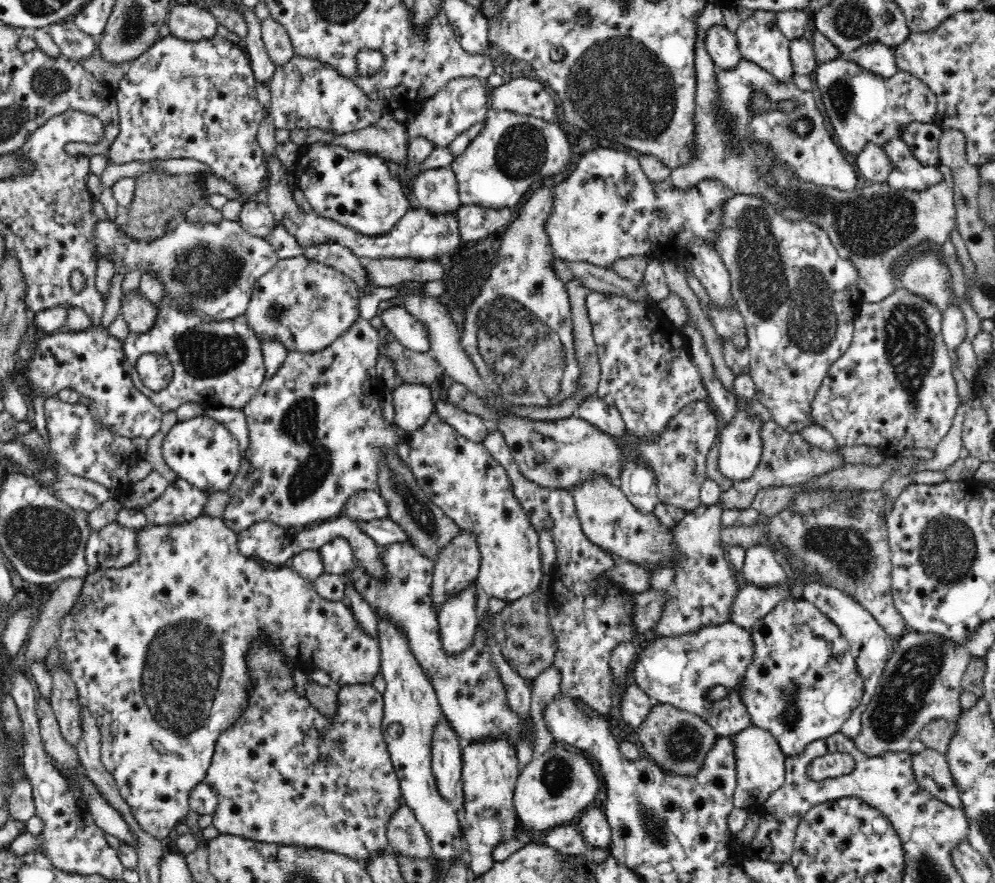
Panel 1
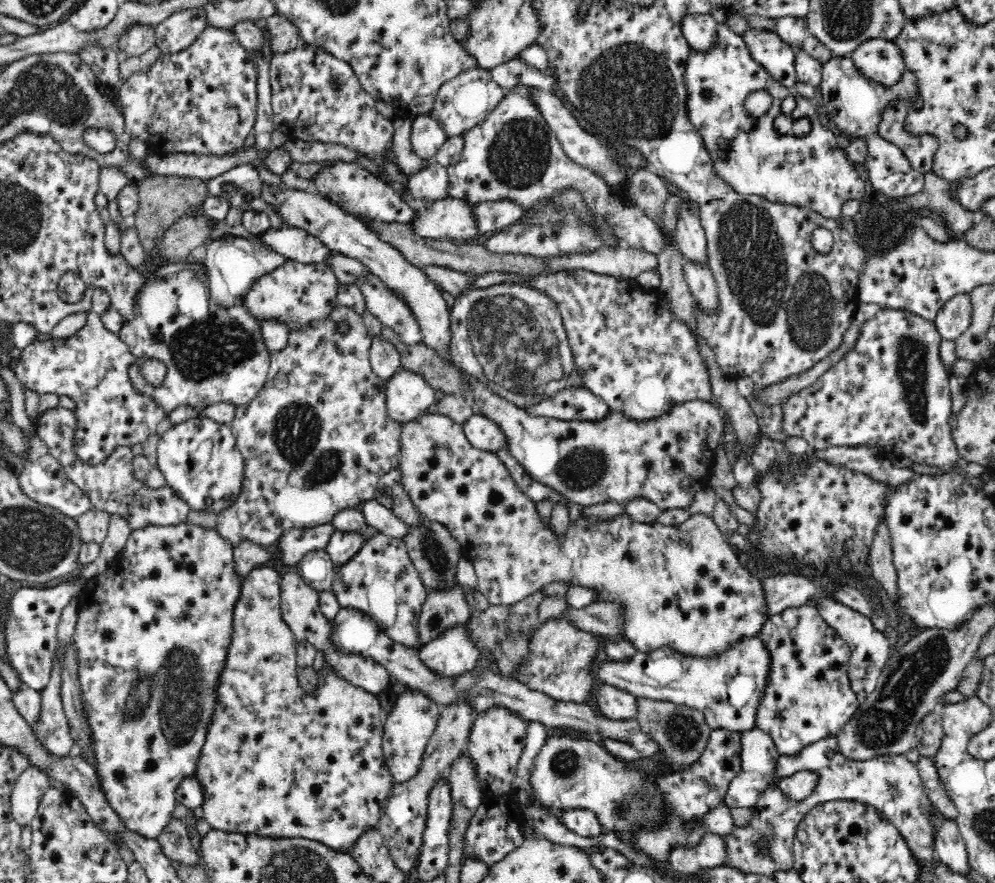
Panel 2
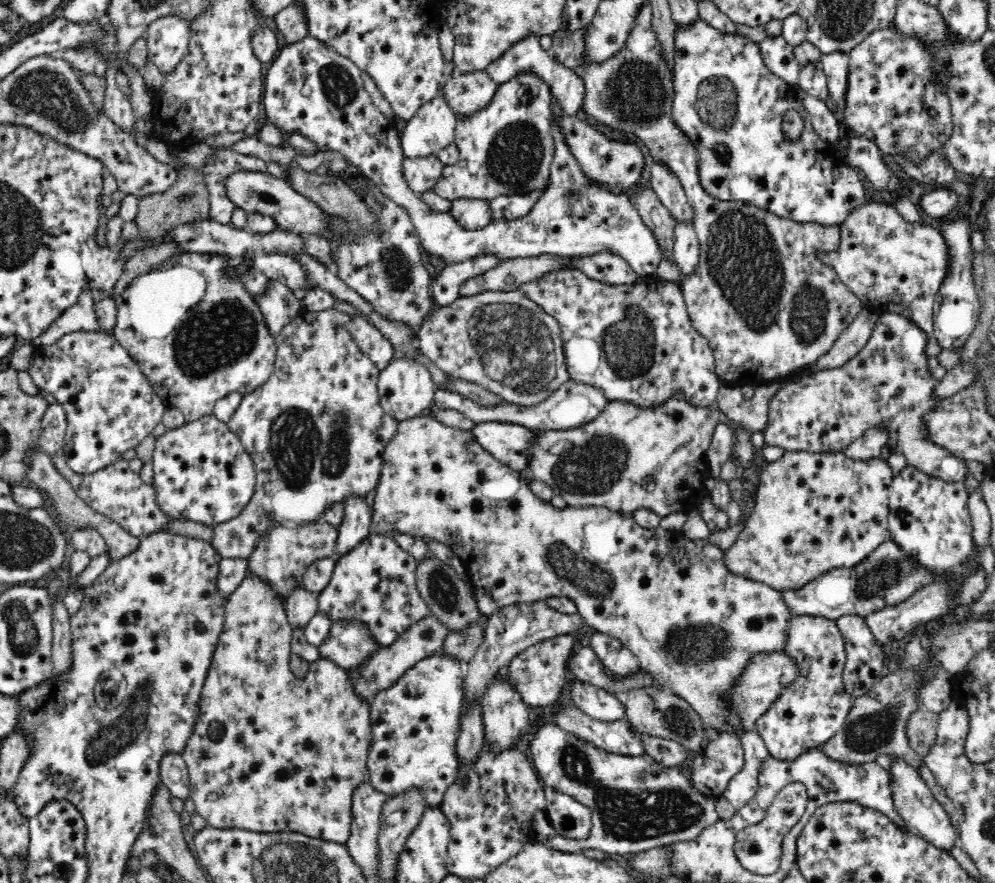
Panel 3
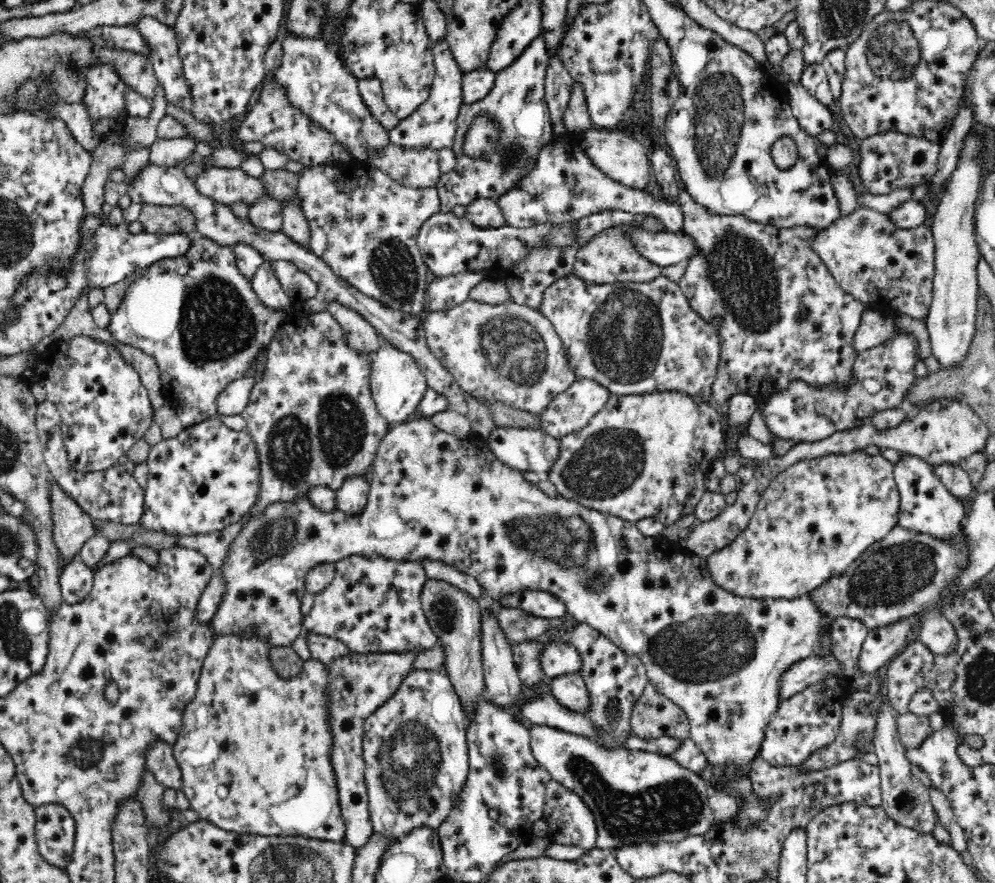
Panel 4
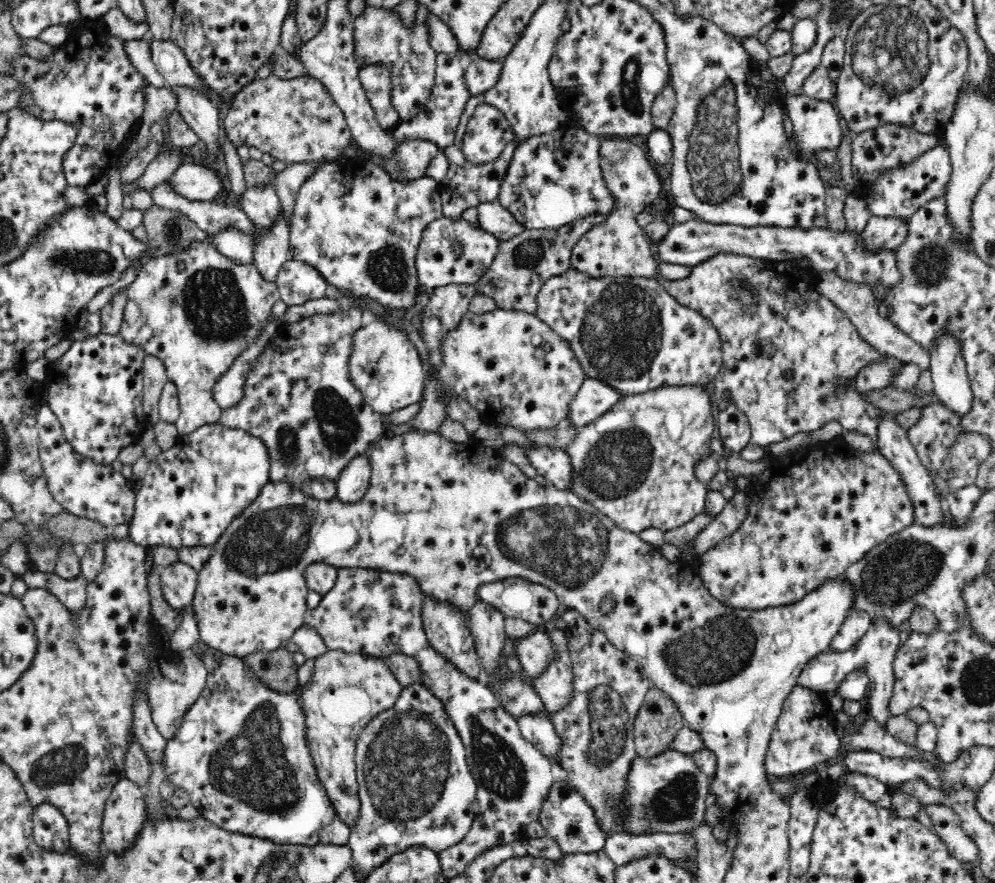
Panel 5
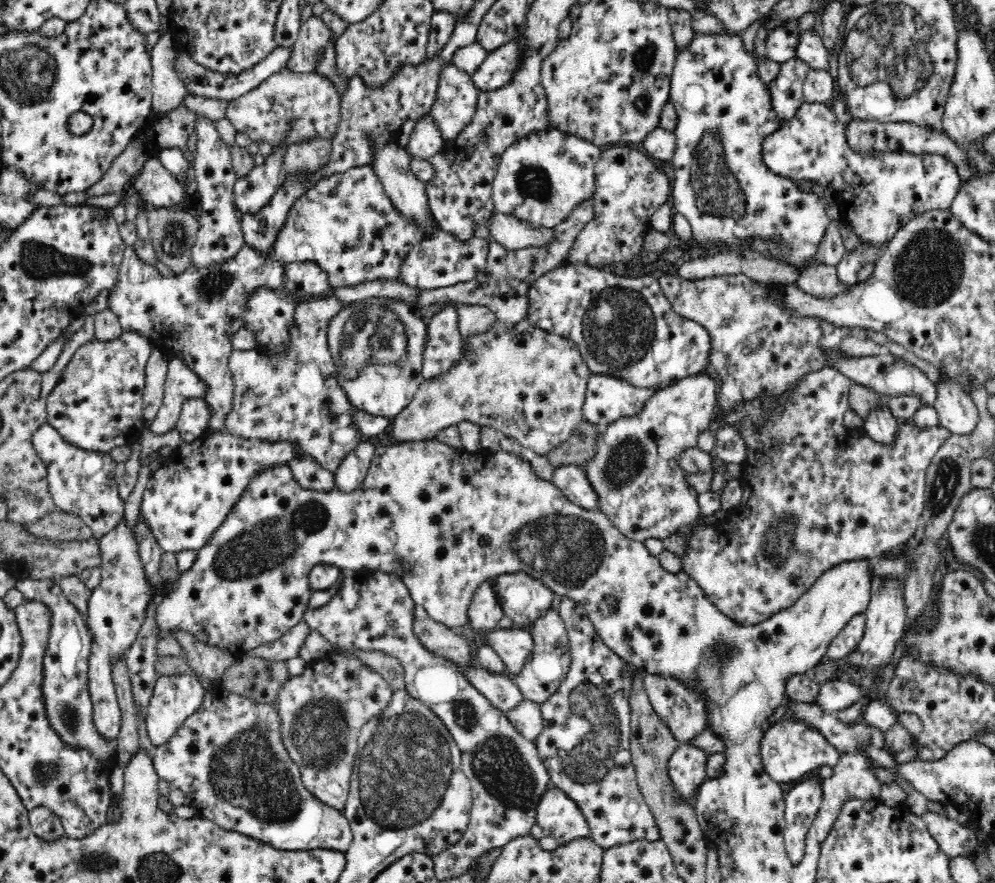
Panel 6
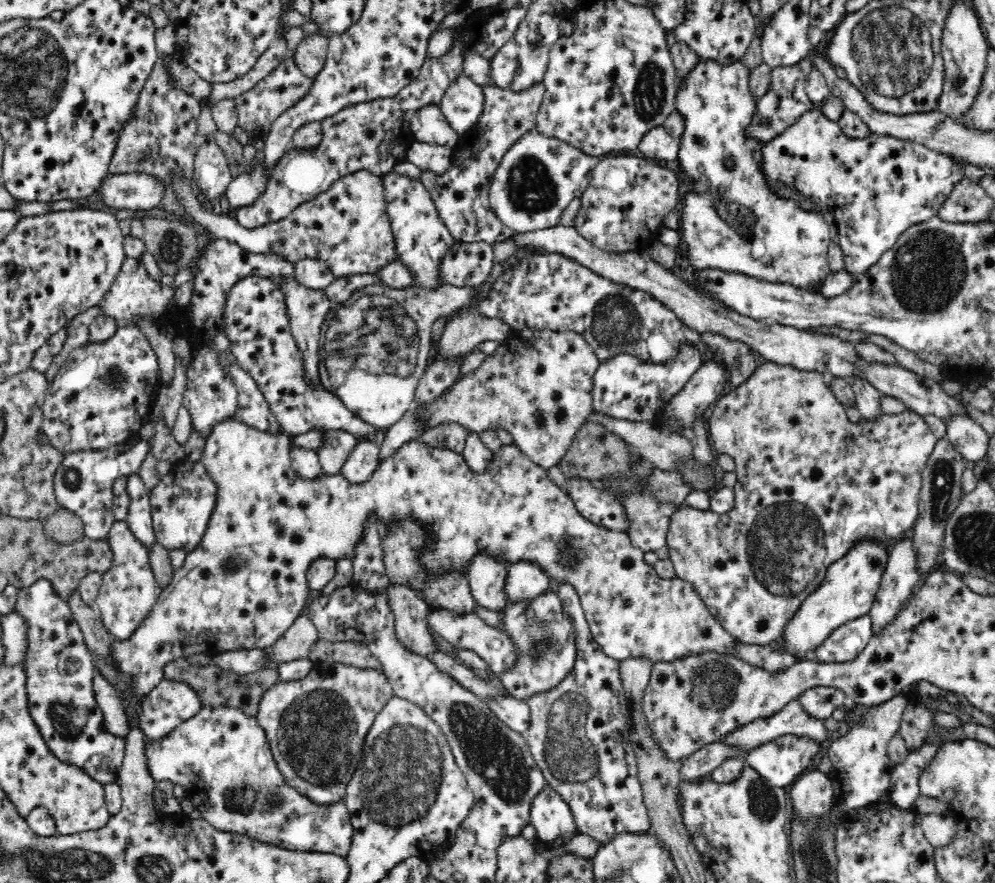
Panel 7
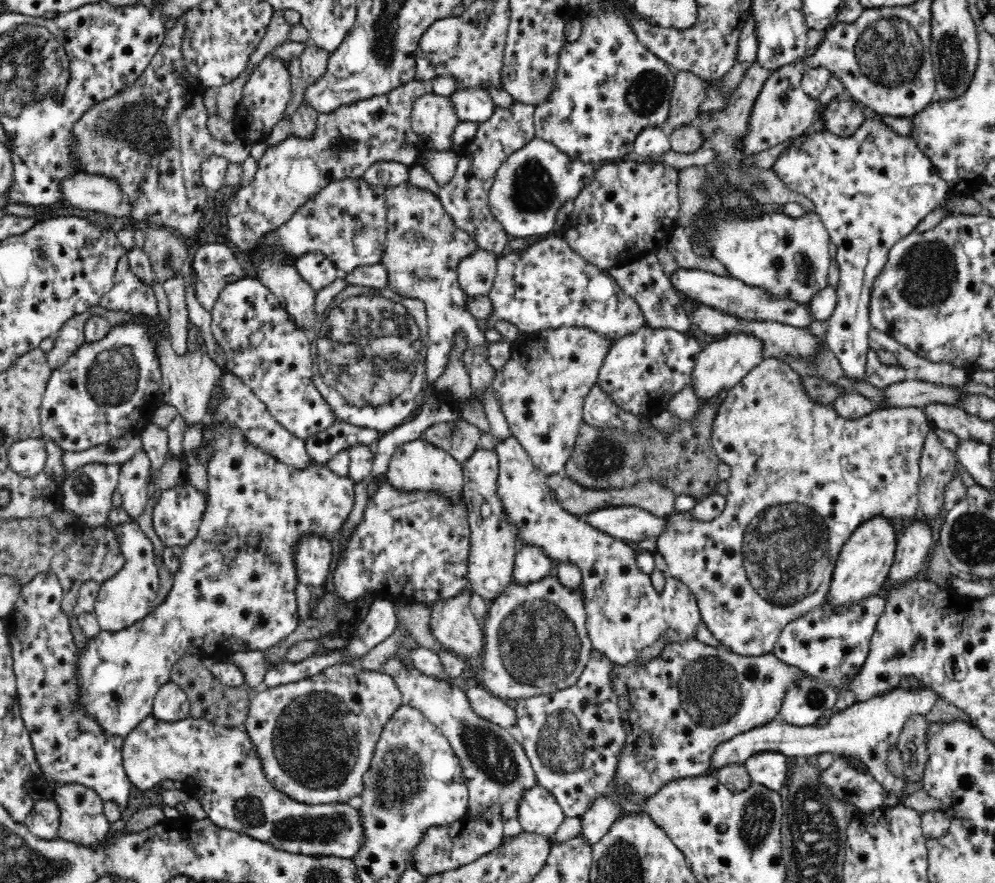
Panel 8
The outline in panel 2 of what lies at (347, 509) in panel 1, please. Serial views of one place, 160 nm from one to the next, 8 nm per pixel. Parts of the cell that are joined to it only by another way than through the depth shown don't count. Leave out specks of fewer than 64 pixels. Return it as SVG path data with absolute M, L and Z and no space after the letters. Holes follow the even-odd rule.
M370 499L363 501L358 509L364 513L366 521L378 529L378 532L403 540L408 526L390 508L382 506L376 499Z

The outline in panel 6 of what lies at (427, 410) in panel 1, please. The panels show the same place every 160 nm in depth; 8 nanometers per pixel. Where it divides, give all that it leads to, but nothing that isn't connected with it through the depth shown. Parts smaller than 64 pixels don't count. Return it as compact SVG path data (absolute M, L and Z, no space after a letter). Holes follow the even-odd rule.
M367 298L361 302L344 302L344 308L333 319L327 336L336 368L339 368L338 382L358 410L394 418L412 402L415 392L424 380L423 352L427 338L427 326L417 316L417 308L390 298Z

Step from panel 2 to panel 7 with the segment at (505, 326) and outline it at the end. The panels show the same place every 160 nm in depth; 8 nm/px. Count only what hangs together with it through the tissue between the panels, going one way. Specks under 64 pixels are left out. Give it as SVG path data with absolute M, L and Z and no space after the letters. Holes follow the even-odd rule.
M522 328L522 330L513 329L510 331L509 336L501 341L497 341L496 352L490 356L486 355L486 358L482 360L482 364L474 370L474 372L466 372L460 375L453 385L450 385L443 393L440 393L437 397L434 397L431 401L424 401L419 404L417 408L417 420L420 423L420 429L422 429L422 435L428 430L441 427L442 424L460 424L463 428L469 431L475 431L476 433L484 432L484 430L504 431L512 436L513 444L517 446L525 455L528 455L534 462L542 465L545 469L550 468L557 464L559 460L566 454L568 447L574 441L578 430L593 417L592 414L592 377L599 368L600 361L592 353L592 348L587 346L586 339L574 332L561 331L537 331L532 328Z

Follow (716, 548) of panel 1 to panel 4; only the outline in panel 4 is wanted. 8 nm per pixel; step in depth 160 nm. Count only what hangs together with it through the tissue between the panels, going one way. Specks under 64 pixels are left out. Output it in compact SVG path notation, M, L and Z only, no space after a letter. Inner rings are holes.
M421 417L413 422L393 424L385 438L378 446L374 468L369 477L369 493L366 506L358 516L346 516L341 510L322 512L306 498L300 498L292 504L270 504L264 510L264 514L252 518L248 524L244 524L242 533L228 556L228 562L220 570L228 579L226 584L226 598L220 604L211 620L214 624L214 636L220 633L239 633L254 629L260 635L264 635L274 646L286 646L304 632L300 611L300 603L305 593L305 578L315 565L322 563L335 563L352 553L364 553L373 555L380 553L394 559L408 559L421 561L422 557L430 557L453 564L462 573L474 577L479 582L481 593L479 602L482 609L488 613L495 613L504 607L504 598L516 596L522 592L541 590L558 597L566 605L566 610L578 623L590 625L607 636L615 645L618 645L628 655L640 657L644 663L645 673L650 684L653 684L664 696L670 698L678 706L682 707L690 719L690 738L696 743L699 750L707 758L708 762L716 767L723 767L726 763L732 763L736 776L749 773L751 760L758 755L759 746L762 742L763 728L771 719L777 704L780 702L777 695L779 687L778 679L782 671L785 671L794 661L802 660L802 657L812 655L811 650L819 639L819 630L822 625L828 625L825 616L815 608L809 596L793 599L781 599L770 597L745 597L720 587L714 581L713 574L709 572L708 557L688 549L678 541L671 541L663 534L646 536L642 534L636 523L624 520L622 517L609 515L594 509L586 508L573 500L566 500L560 496L550 498L542 492L538 486L526 481L522 471L510 468L507 464L495 458L495 454L489 449L485 438L477 434L469 434L467 437L457 437L454 433L445 432L437 428L430 418Z

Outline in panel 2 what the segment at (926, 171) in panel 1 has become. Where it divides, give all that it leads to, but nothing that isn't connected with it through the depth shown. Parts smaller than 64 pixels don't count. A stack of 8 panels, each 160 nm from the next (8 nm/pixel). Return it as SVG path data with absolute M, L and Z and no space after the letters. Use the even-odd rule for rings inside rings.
M868 136L864 138L868 143L868 151L870 158L867 161L867 167L863 169L863 174L869 181L869 189L876 190L887 194L902 198L905 196L914 196L922 192L926 181L926 174L914 170L910 165L908 157L904 155L904 151L896 144L888 142L888 140L880 136Z

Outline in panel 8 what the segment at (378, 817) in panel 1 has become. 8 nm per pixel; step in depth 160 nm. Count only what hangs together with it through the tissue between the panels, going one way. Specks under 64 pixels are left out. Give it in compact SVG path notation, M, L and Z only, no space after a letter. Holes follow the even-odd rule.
M148 715L132 732L130 732L130 734L124 737L124 750L122 750L122 755L124 755L124 766L131 784L136 784L138 788L142 788L142 791L154 788L156 784L160 784L160 782L165 779L181 781L184 785L182 796L194 797L204 808L207 818L210 819L215 826L226 828L227 830L238 832L245 836L250 836L266 844L272 844L278 850L281 849L291 853L302 853L306 856L339 856L343 859L351 859L357 851L360 850L360 846L364 844L362 827L359 826L358 810L344 803L304 804L301 801L287 796L285 792L279 790L277 786L267 778L264 763L262 763L260 753L258 753L258 747L256 747L254 741L252 741L252 737L250 737L250 733L246 731L246 728L239 725L222 725L210 719L192 716L184 720L178 720L178 722L174 723L162 723L159 722L159 720L155 720L151 715Z

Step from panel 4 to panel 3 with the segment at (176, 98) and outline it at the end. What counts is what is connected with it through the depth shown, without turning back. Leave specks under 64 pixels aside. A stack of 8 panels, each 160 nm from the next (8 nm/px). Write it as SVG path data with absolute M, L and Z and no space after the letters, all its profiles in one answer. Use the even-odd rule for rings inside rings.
M168 15L158 18L156 22L149 24L144 34L148 47L148 58L164 74L171 71L175 64L178 64L184 55L188 52L190 34L192 34L193 19L185 18L178 15Z

